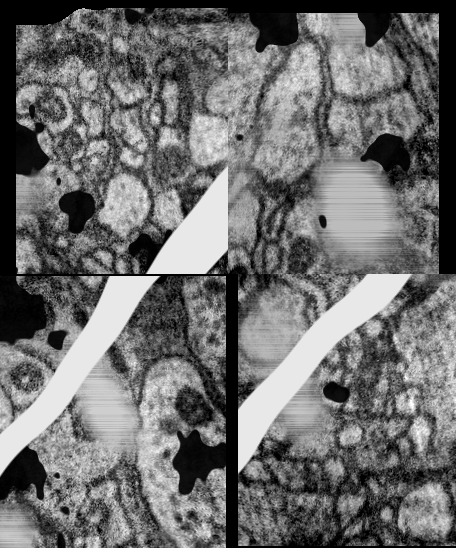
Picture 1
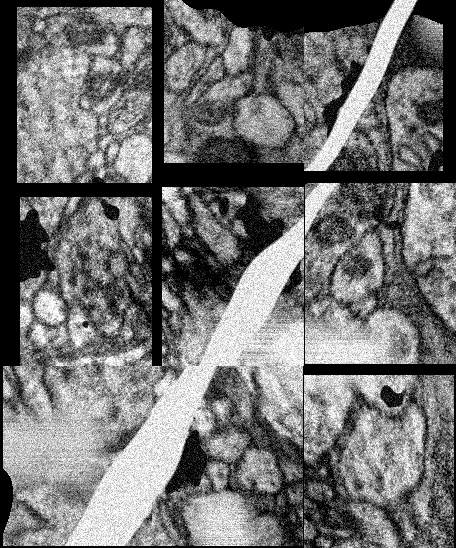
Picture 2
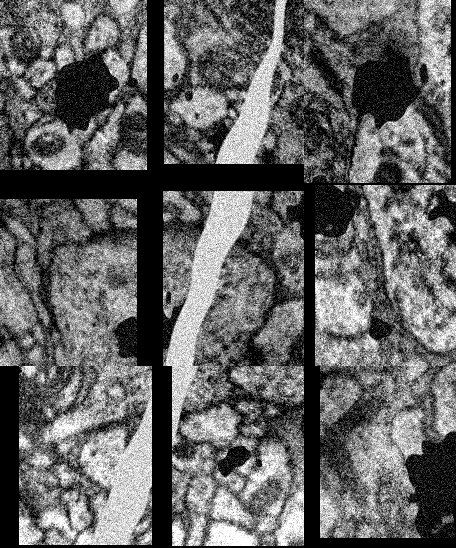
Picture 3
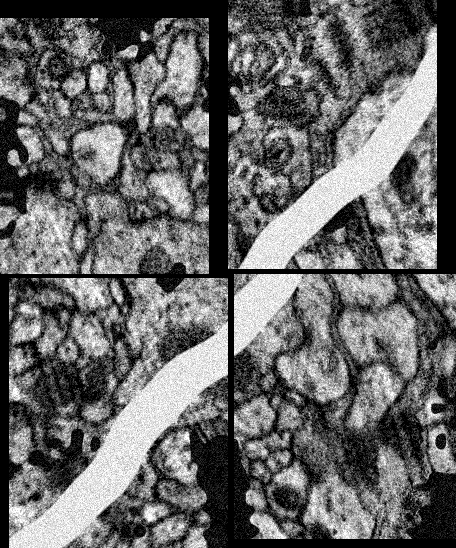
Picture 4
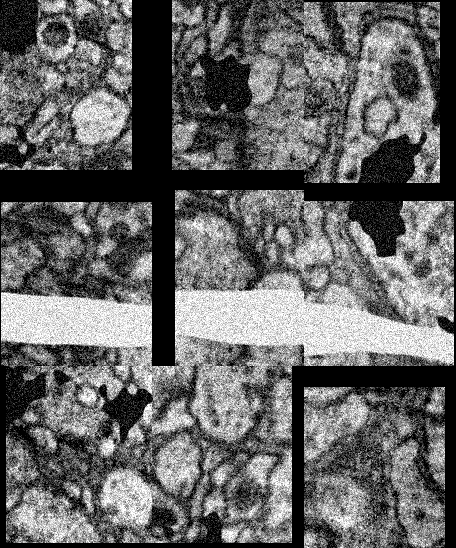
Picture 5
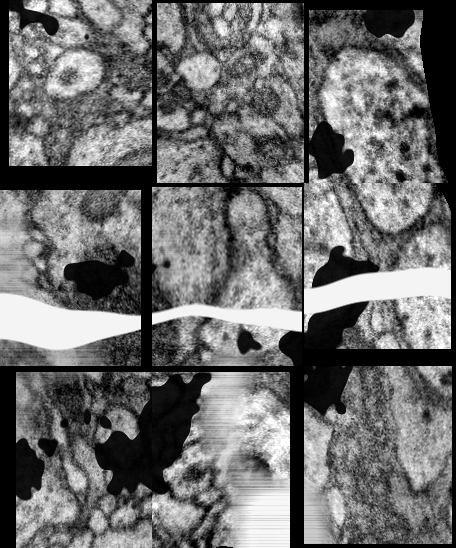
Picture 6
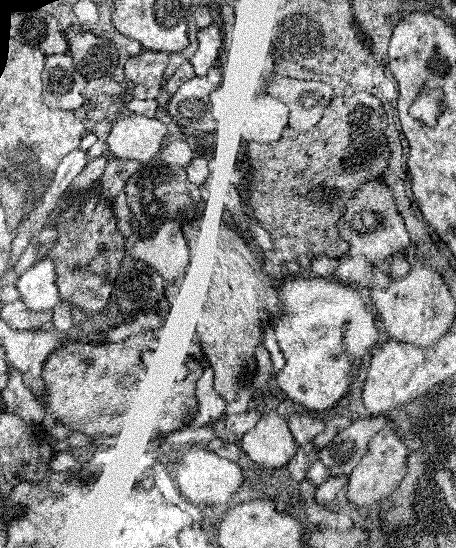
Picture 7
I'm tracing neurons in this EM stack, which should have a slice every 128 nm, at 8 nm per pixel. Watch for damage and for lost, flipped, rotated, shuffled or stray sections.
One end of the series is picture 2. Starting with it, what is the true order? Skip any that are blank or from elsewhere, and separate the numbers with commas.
2, 7, 5, 1, 3, 4, 6

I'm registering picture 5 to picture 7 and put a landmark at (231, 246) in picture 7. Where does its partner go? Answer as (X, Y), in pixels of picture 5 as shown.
(211, 236)

